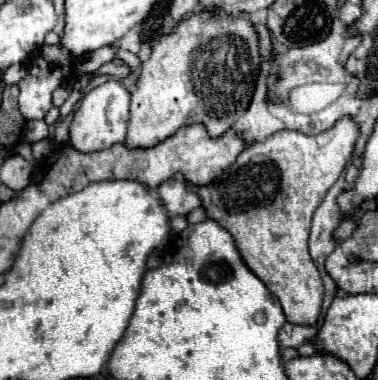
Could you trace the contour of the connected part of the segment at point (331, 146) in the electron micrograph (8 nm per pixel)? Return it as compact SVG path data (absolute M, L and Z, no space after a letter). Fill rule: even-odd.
M348 117L340 119L332 129L328 129L328 131L324 131L324 133L320 133L320 135L312 135L312 137L302 135L302 133L298 133L298 131L278 131L278 133L270 135L266 141L248 145L248 147L236 157L234 165L228 167L230 171L224 171L222 175L218 175L212 183L204 185L202 189L200 189L200 187L194 187L194 189L196 189L194 193L200 197L202 207L206 209L206 217L212 219L212 221L216 221L220 227L224 227L224 229L234 237L236 249L238 249L242 261L244 261L246 267L248 267L248 269L250 269L250 271L252 271L252 273L254 273L254 275L270 289L270 293L274 293L274 295L278 297L278 301L280 301L280 305L282 305L282 309L284 309L284 315L286 315L286 319L290 319L290 323L298 323L298 325L314 325L314 323L318 321L320 307L322 307L322 293L324 293L324 287L322 287L322 279L320 279L320 275L318 275L318 269L316 269L316 265L314 265L314 261L310 259L310 253L308 253L308 235L310 235L312 215L314 215L316 207L322 203L326 191L336 183L336 179L340 177L340 173L344 171L346 161L348 161L350 155L352 155L356 137L358 137L358 127L356 127L354 121L348 119Z

